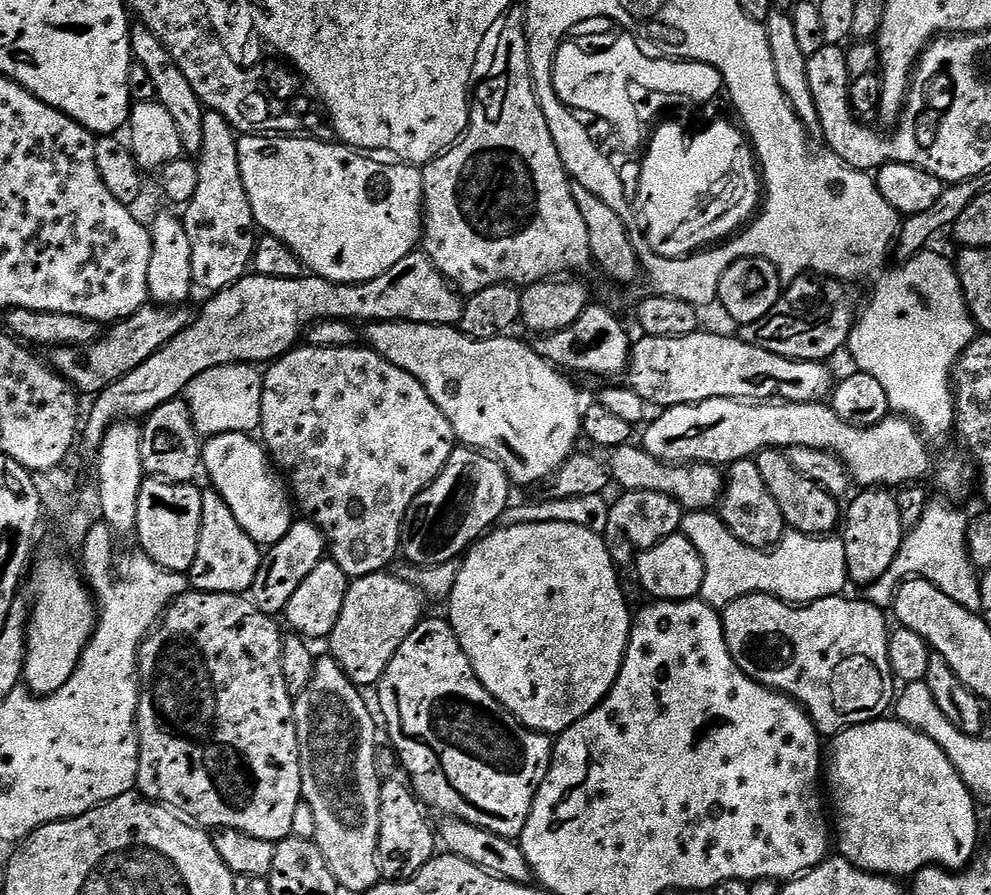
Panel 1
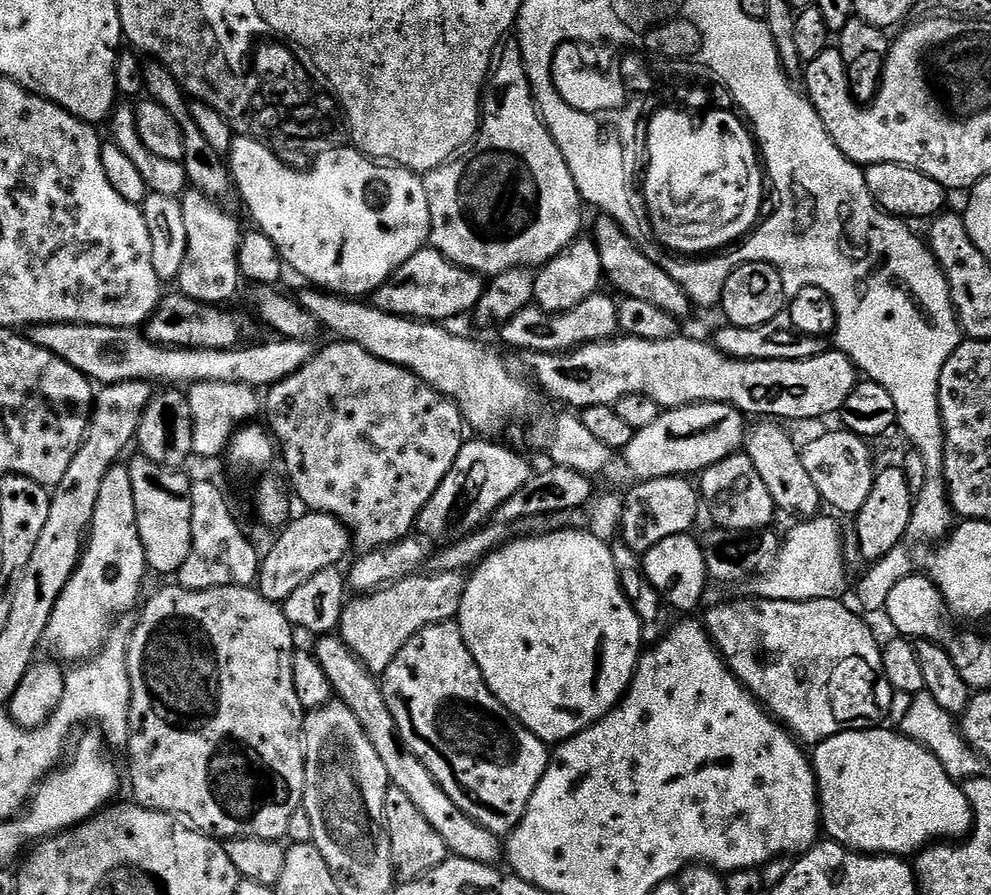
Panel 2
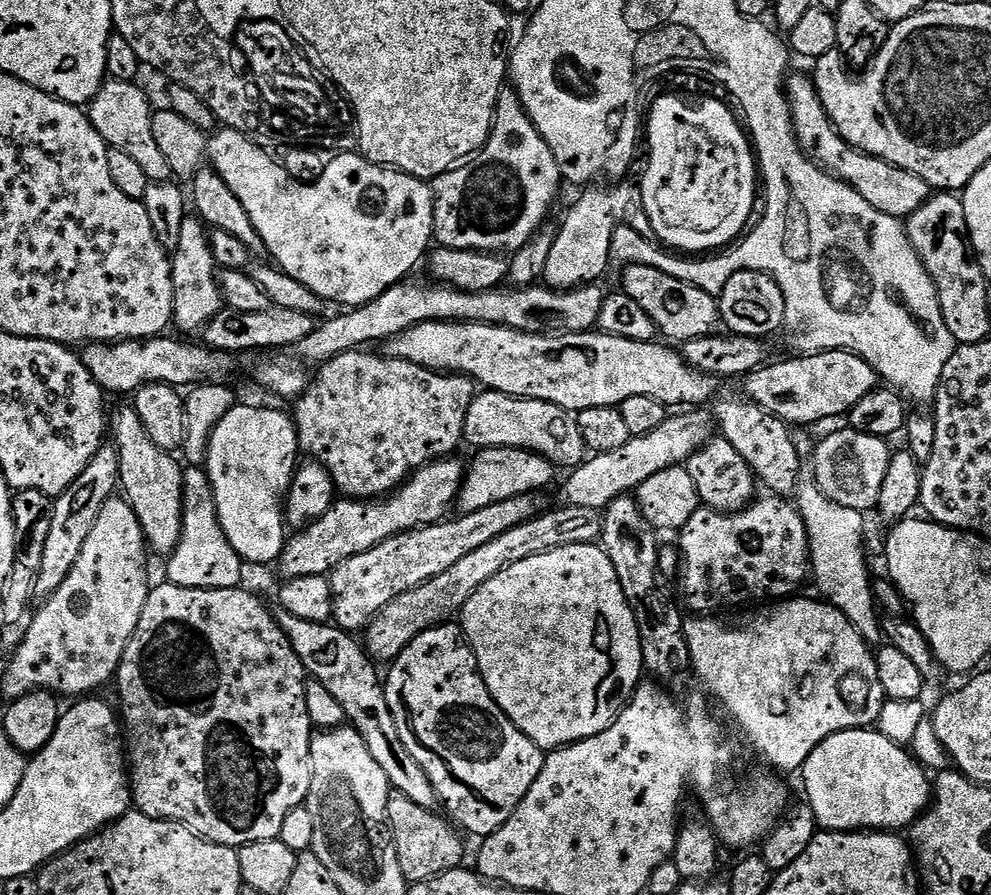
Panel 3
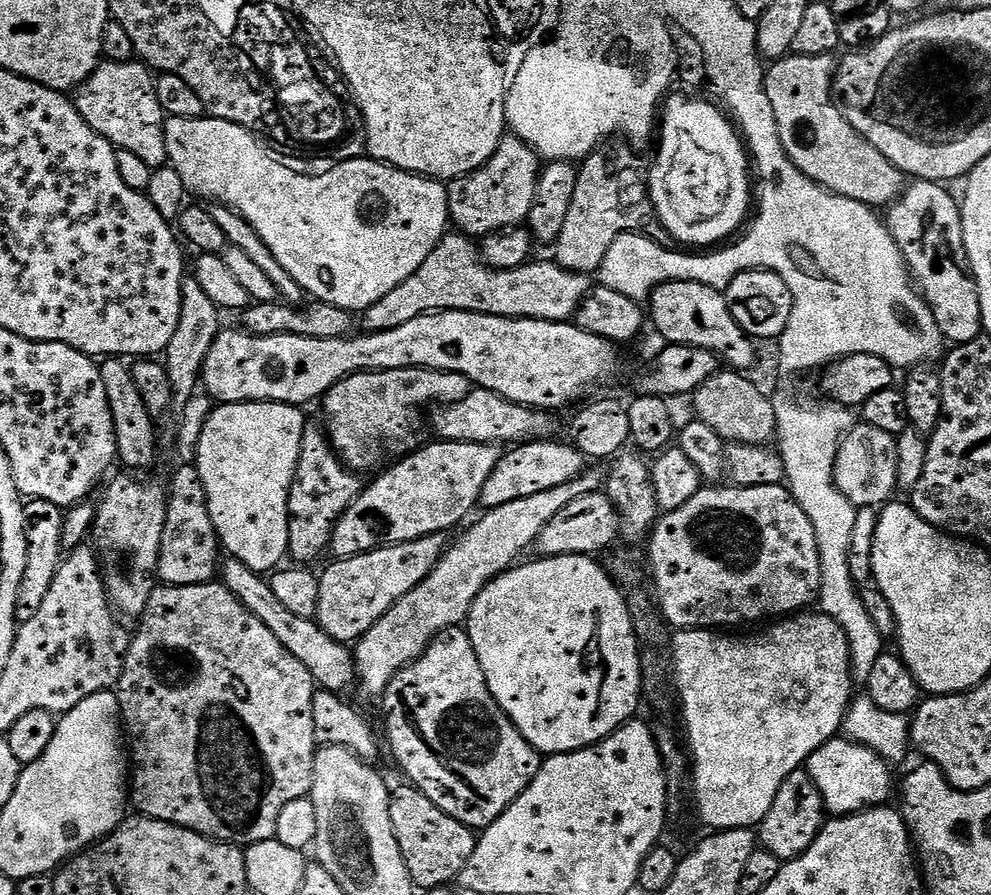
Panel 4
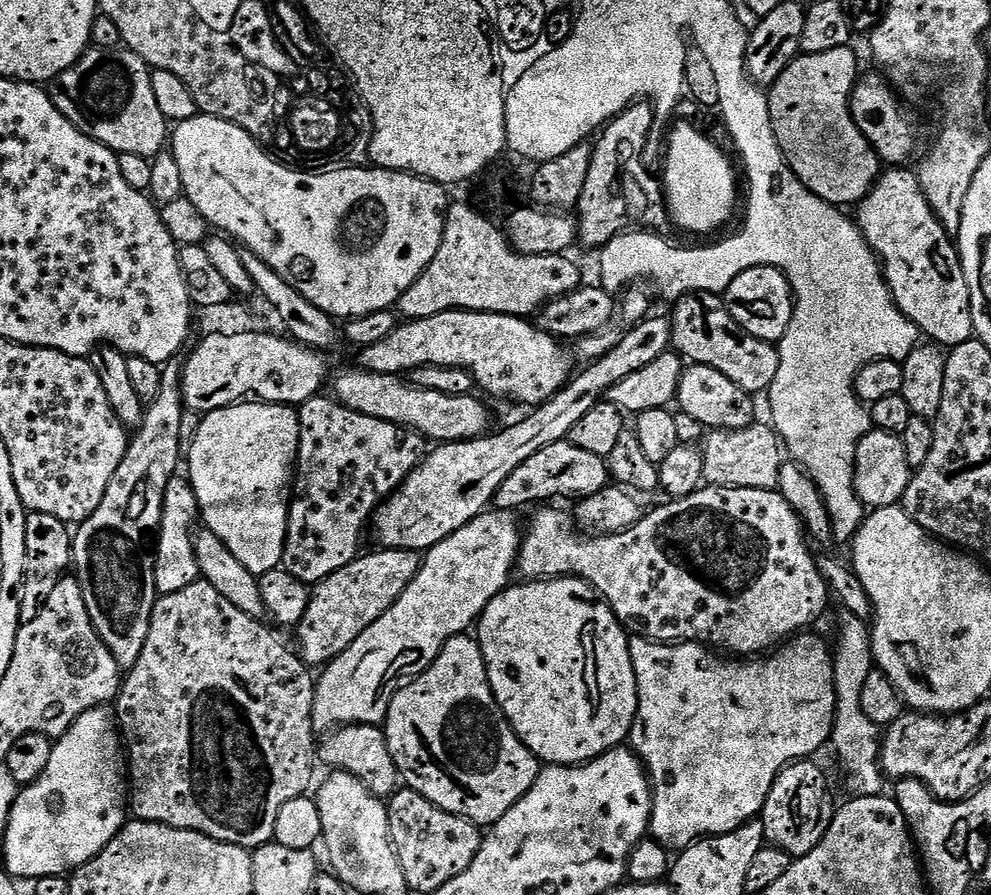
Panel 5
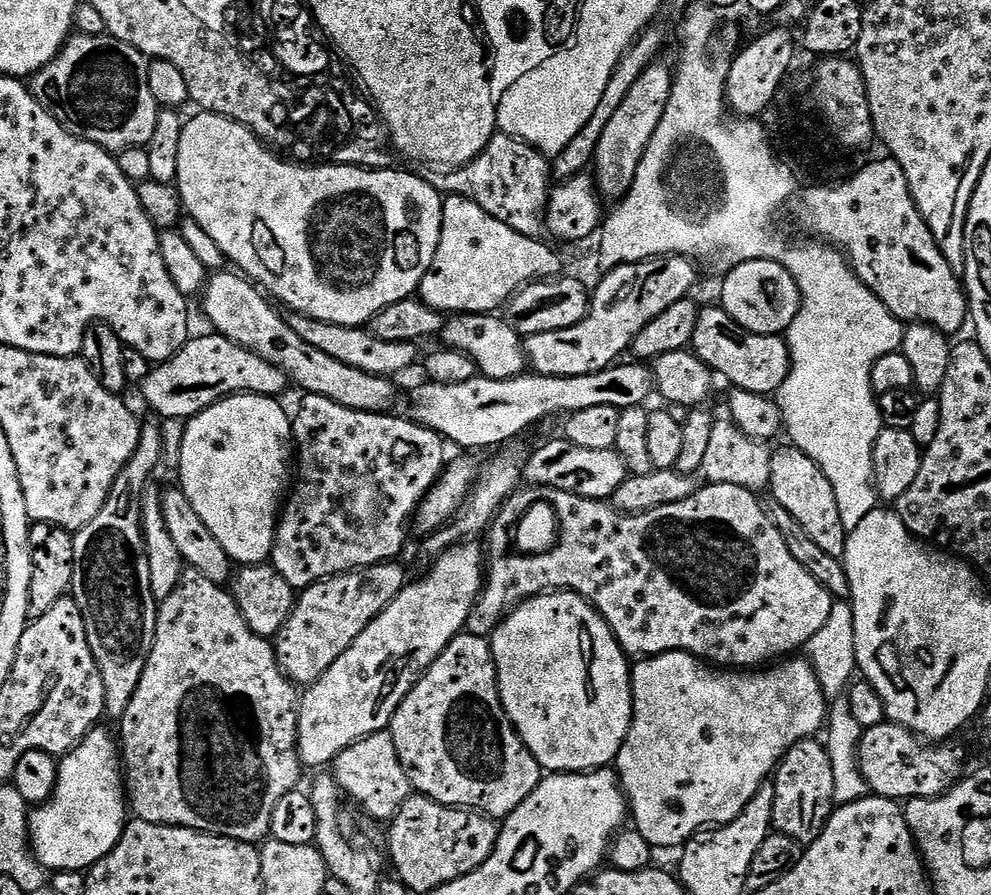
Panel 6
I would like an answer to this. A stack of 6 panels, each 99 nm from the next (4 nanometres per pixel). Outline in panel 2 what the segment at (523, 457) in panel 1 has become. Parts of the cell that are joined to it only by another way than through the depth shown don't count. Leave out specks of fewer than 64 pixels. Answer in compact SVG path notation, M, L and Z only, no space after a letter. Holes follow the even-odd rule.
M305 287L305 292L298 296L300 305L325 329L333 332L333 337L344 342L351 342L362 346L370 354L390 362L394 366L402 366L413 372L418 378L422 378L436 392L441 392L446 398L450 398L458 406L458 410L464 415L465 425L472 428L476 434L492 434L500 428L507 420L520 420L532 408L532 392L534 388L527 379L515 376L508 369L508 364L488 344L479 344L476 340L467 340L464 336L455 336L447 332L447 327L436 322L421 322L406 316L392 316L389 312L383 312L368 302L357 302L352 298L345 298L339 294L329 294L324 290L317 290L315 287Z

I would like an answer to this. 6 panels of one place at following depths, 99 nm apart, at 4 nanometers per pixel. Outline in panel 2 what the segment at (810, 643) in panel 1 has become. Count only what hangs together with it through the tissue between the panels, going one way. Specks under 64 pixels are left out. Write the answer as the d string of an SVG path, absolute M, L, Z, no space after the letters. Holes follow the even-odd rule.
M765 598L765 600L732 600L729 604L720 604L717 608L710 609L705 616L702 616L702 623L708 629L708 637L715 644L716 651L724 657L732 673L764 705L765 709L796 737L797 741L803 742L805 745L809 744L808 746L821 744L823 740L828 740L840 732L850 732L854 726L867 728L877 722L887 721L884 719L887 718L888 711L892 708L894 693L886 674L882 670L881 641L879 639L876 641L871 626L863 620L865 617L859 611L856 611L857 613L851 612L842 601L843 599L840 598L835 600L773 600L771 598Z

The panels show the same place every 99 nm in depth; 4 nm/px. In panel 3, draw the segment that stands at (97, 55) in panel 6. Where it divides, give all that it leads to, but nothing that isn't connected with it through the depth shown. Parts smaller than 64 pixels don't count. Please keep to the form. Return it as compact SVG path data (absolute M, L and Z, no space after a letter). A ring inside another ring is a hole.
M105 79L87 109L88 119L92 121L100 137L108 143L109 148L123 150L146 173L146 178L151 183L162 184L171 181L173 175L170 162L166 162L166 156L162 154L158 142L154 139L151 119L147 115L139 116L136 112L128 112L124 116L124 104L144 104L148 100L147 94L138 85L136 82Z

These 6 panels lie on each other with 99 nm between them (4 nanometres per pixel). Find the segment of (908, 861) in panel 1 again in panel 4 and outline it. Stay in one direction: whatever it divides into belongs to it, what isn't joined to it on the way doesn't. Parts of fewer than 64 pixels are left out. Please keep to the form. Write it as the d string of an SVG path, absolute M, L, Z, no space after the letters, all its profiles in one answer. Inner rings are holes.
M833 738L810 754L806 771L818 786L825 809L833 817L849 816L851 812L863 812L866 806L884 806L893 799L892 772L888 761L877 752L847 738Z

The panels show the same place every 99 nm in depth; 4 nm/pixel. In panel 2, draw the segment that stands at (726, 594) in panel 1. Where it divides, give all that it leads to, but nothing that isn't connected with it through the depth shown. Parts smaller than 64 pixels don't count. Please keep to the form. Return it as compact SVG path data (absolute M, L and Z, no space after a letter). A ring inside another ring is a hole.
M817 514L799 521L797 528L783 537L782 543L767 569L768 588L773 600L835 600L844 588L844 540L840 537L840 524L835 515Z

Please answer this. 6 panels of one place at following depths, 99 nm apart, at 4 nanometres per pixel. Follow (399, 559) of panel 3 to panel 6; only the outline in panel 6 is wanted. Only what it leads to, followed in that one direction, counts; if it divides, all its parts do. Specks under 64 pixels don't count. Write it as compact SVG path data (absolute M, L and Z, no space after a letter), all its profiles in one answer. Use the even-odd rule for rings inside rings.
M389 562L359 568L356 572L344 572L341 576L319 580L303 589L292 607L290 618L274 638L276 660L280 663L280 669L297 686L307 686L322 678L322 674L326 674L326 670L330 670L330 666L334 666L334 662L338 662L338 658L342 658L342 654L346 654L346 650L354 646L358 634L362 634L362 630L366 630L366 626L370 626L370 622L374 622L374 618L378 618L378 614L382 614L382 610L386 610L386 606L390 606L394 598L398 598L405 583L404 568L400 562Z

